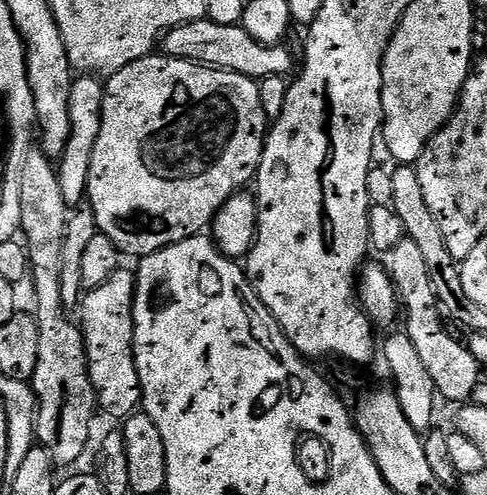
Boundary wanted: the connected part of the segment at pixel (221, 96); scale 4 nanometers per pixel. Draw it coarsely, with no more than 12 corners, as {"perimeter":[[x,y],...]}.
{"perimeter":[[166,55],[105,81],[87,195],[134,259],[259,176],[260,82]]}

